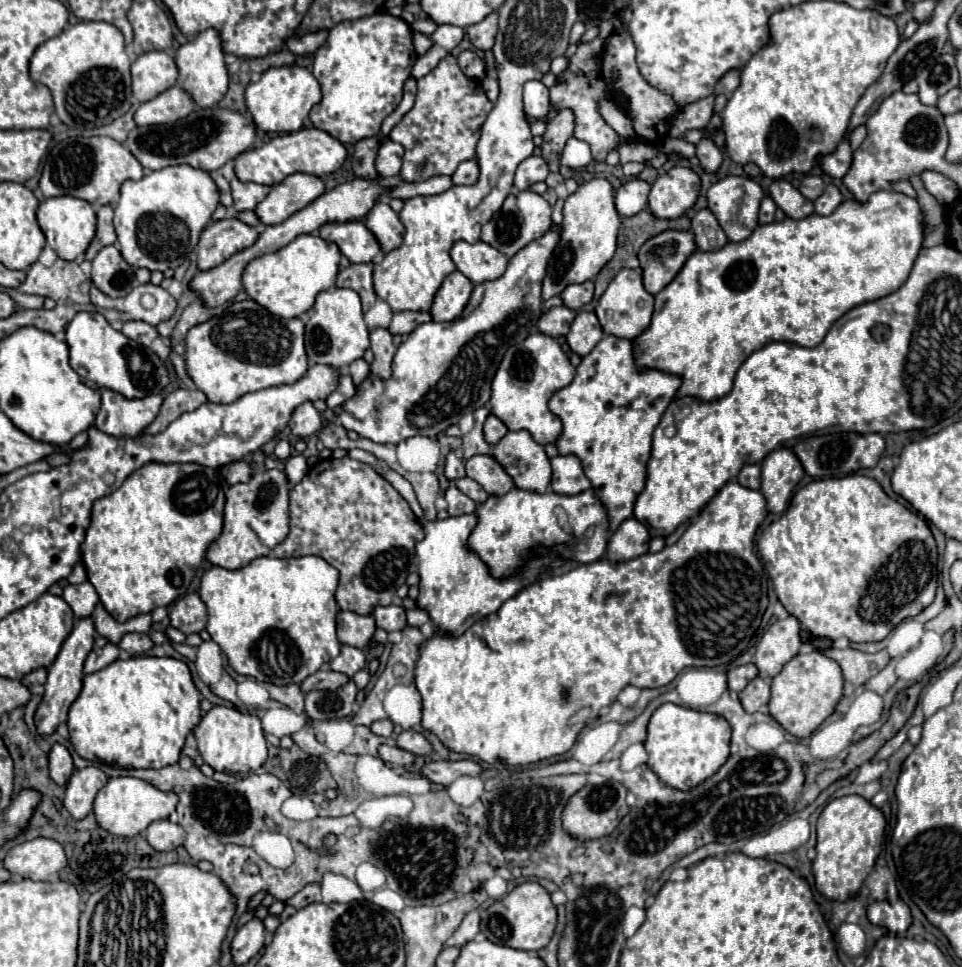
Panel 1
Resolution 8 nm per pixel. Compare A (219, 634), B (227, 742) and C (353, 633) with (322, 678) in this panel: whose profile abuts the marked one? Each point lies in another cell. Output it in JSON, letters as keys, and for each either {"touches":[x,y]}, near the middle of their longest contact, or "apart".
{"A":{"touches":[312,673]},"B":"apart","C":"apart"}

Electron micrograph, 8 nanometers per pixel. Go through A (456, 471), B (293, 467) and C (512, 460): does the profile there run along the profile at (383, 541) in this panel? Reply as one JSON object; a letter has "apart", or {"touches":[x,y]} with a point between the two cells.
{"A":"apart","B":{"touches":[302,479]},"C":"apart"}

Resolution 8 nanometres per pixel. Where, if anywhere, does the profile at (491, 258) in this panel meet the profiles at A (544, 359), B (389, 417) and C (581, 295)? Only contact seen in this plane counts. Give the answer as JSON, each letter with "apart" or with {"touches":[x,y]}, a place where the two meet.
{"A":"apart","B":{"touches":[496,277]},"C":"apart"}

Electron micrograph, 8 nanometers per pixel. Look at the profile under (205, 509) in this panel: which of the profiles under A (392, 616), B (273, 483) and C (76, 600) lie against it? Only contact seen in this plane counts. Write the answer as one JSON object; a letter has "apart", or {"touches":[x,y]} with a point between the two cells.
{"A":"apart","B":{"touches":[222,524]},"C":{"touches":[94,589]}}

